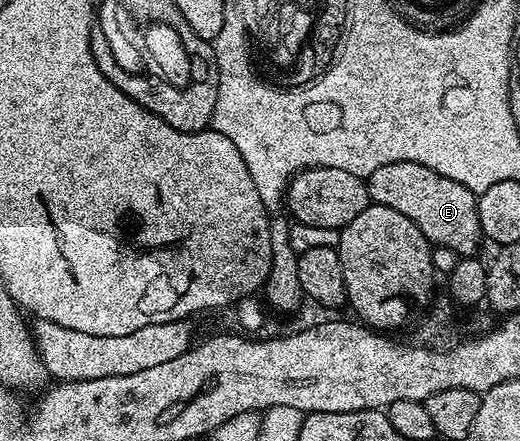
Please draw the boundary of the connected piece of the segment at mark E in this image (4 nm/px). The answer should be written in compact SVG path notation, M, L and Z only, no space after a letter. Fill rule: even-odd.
M395 161L391 165L379 165L379 169L375 169L375 173L367 177L367 184L372 202L387 205L395 209L395 213L406 215L433 247L455 249L455 253L462 257L476 256L482 250L483 236L479 225L477 195L467 189L467 185L459 185L459 181L451 181L451 177L443 177L443 173L435 173L435 169L427 169L427 165L419 165L415 161Z

